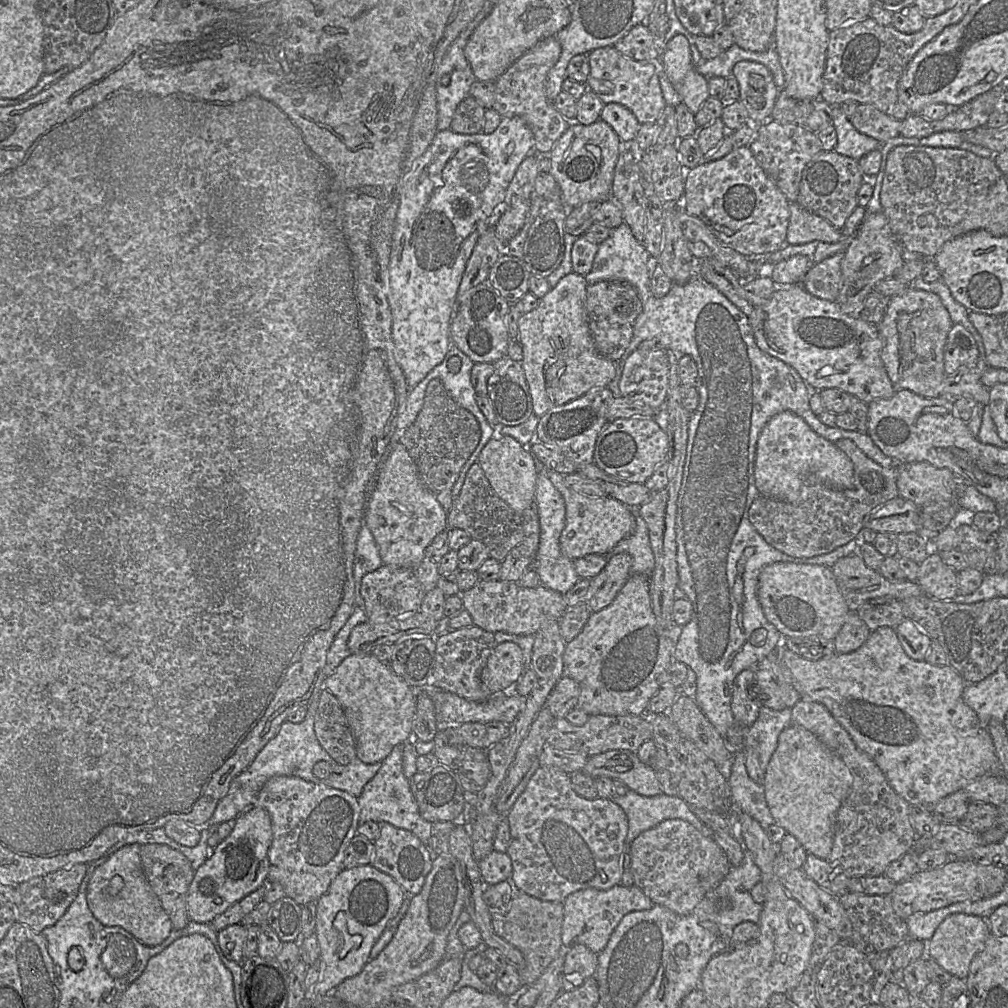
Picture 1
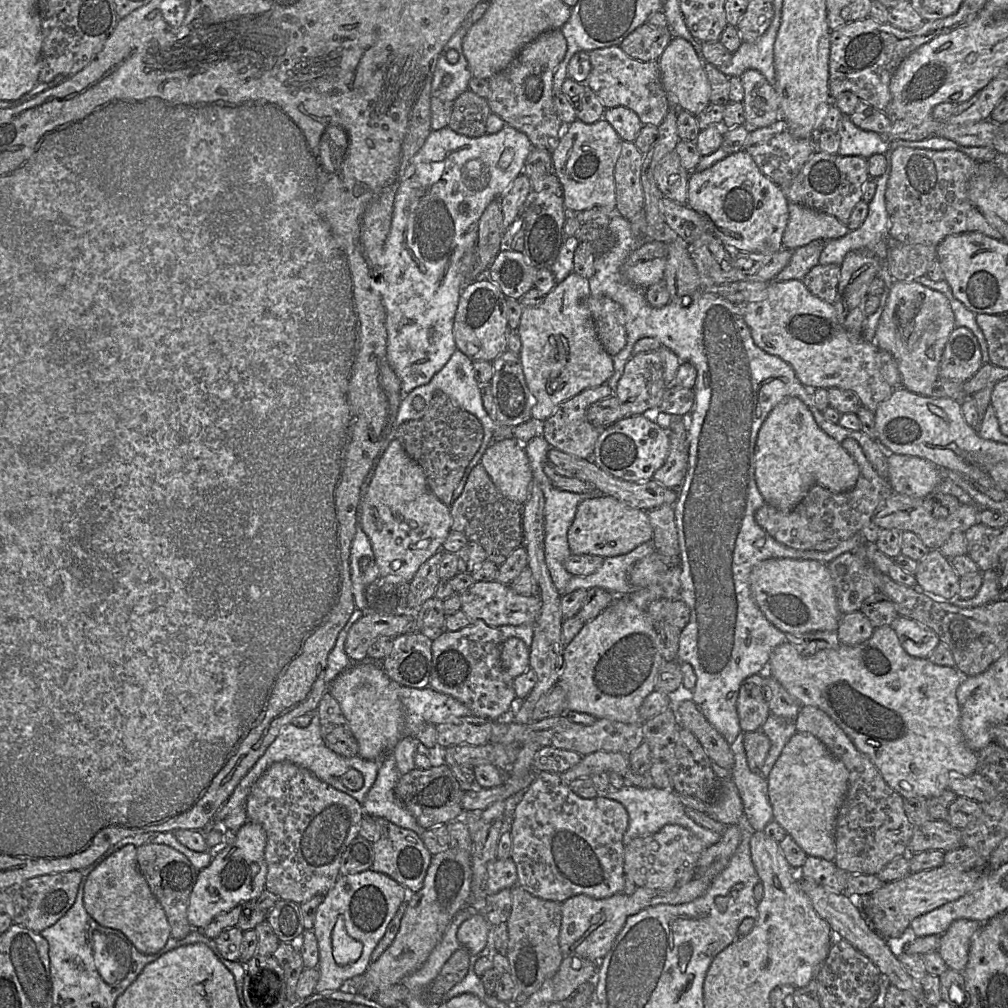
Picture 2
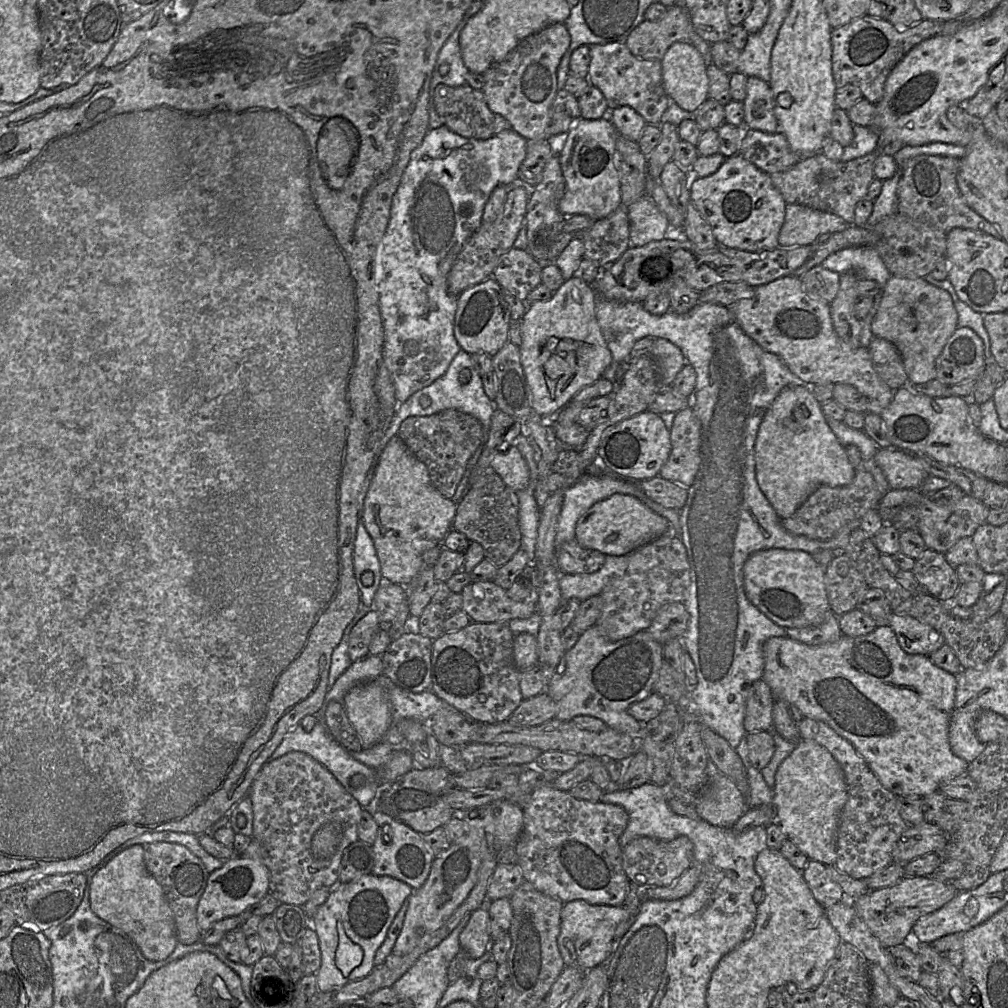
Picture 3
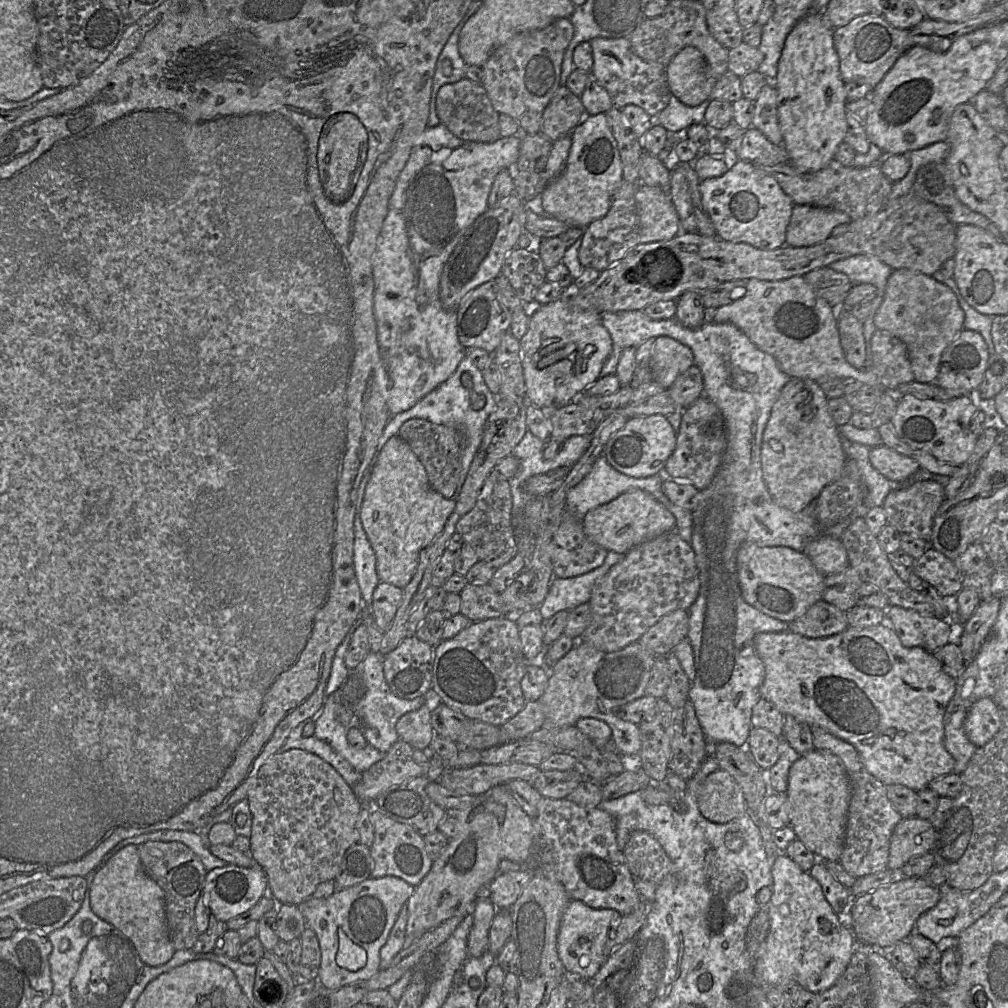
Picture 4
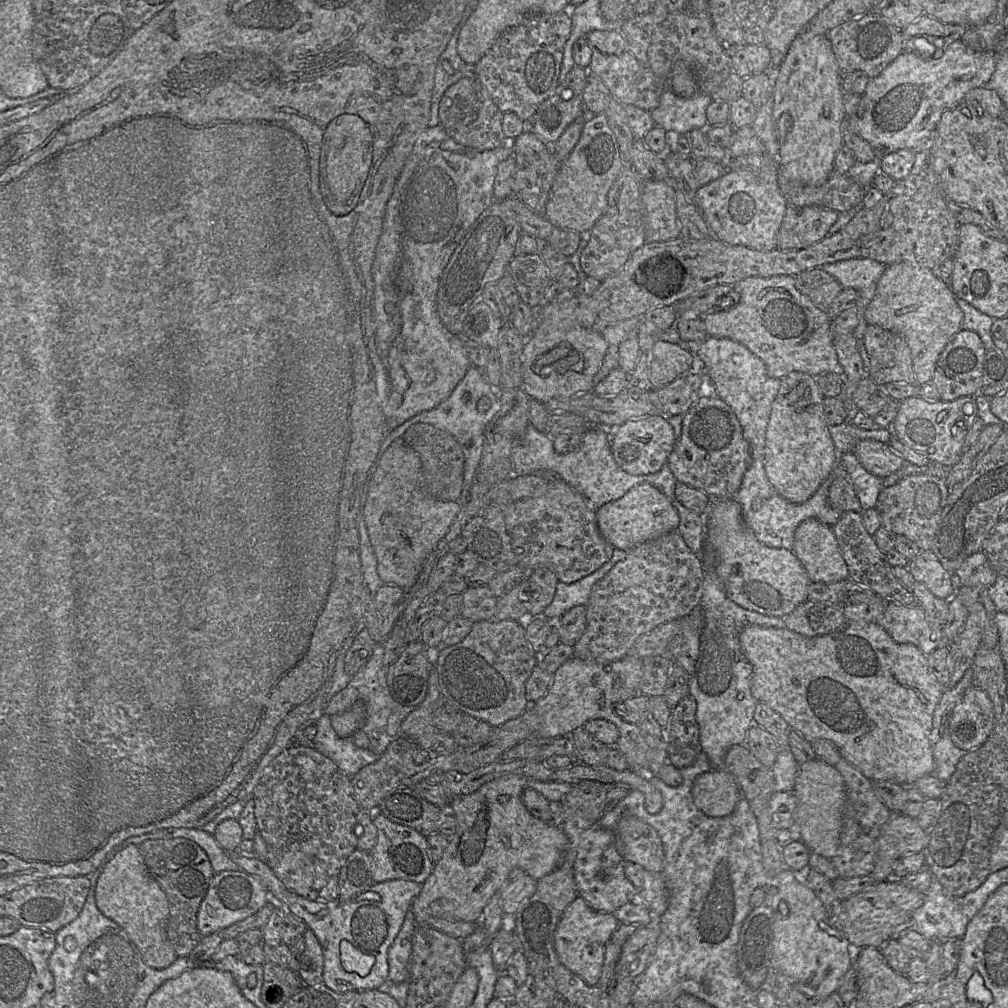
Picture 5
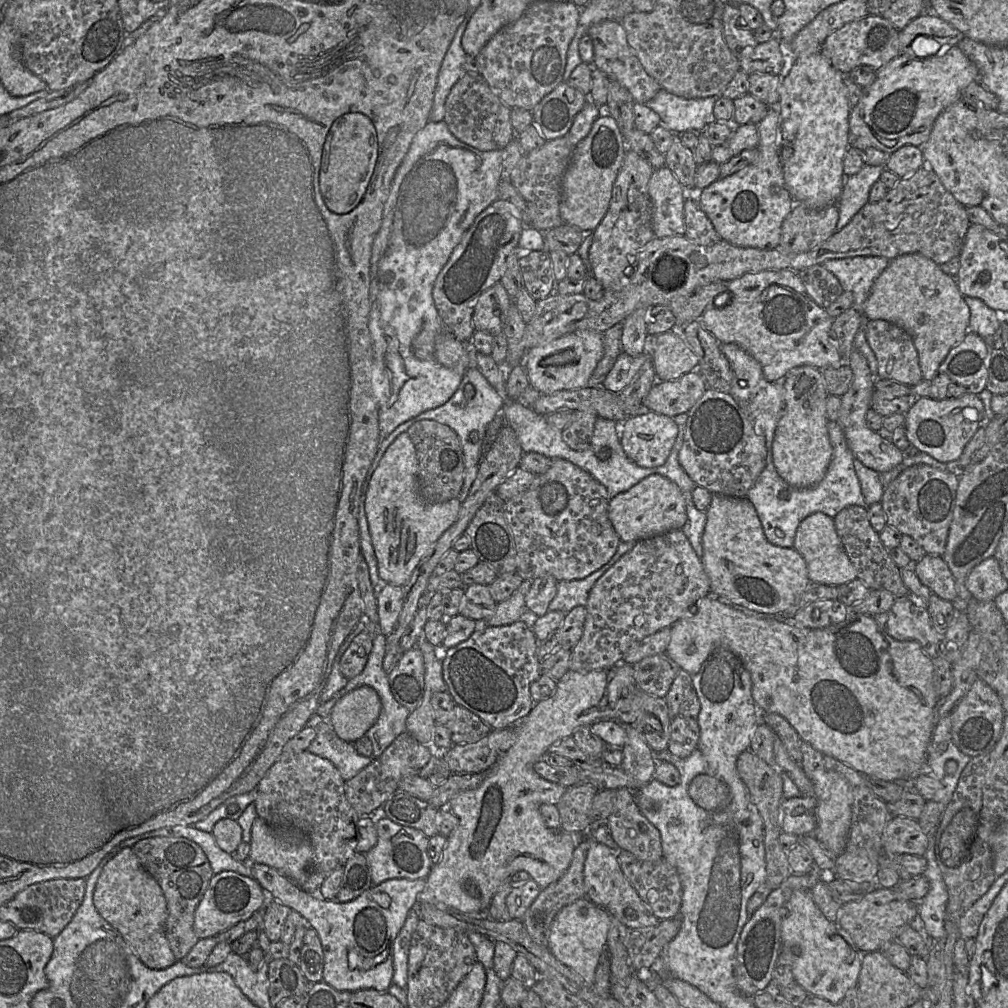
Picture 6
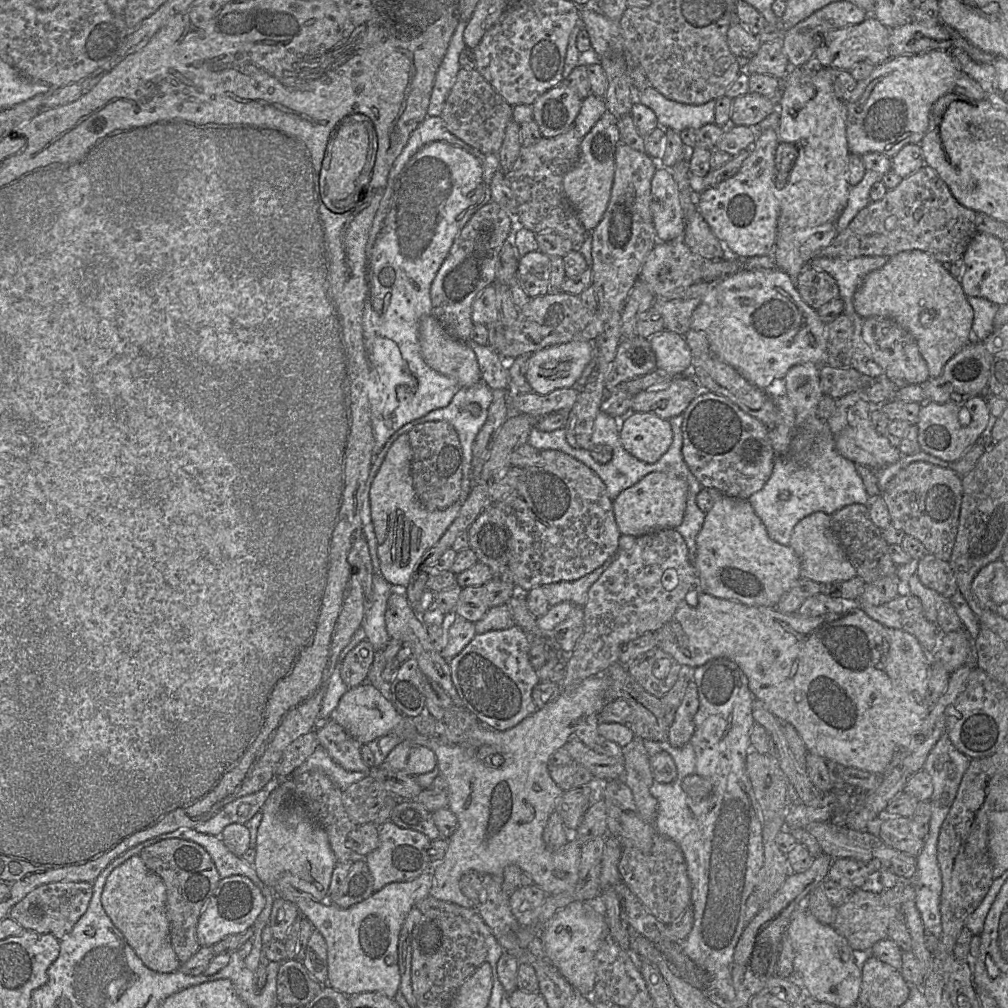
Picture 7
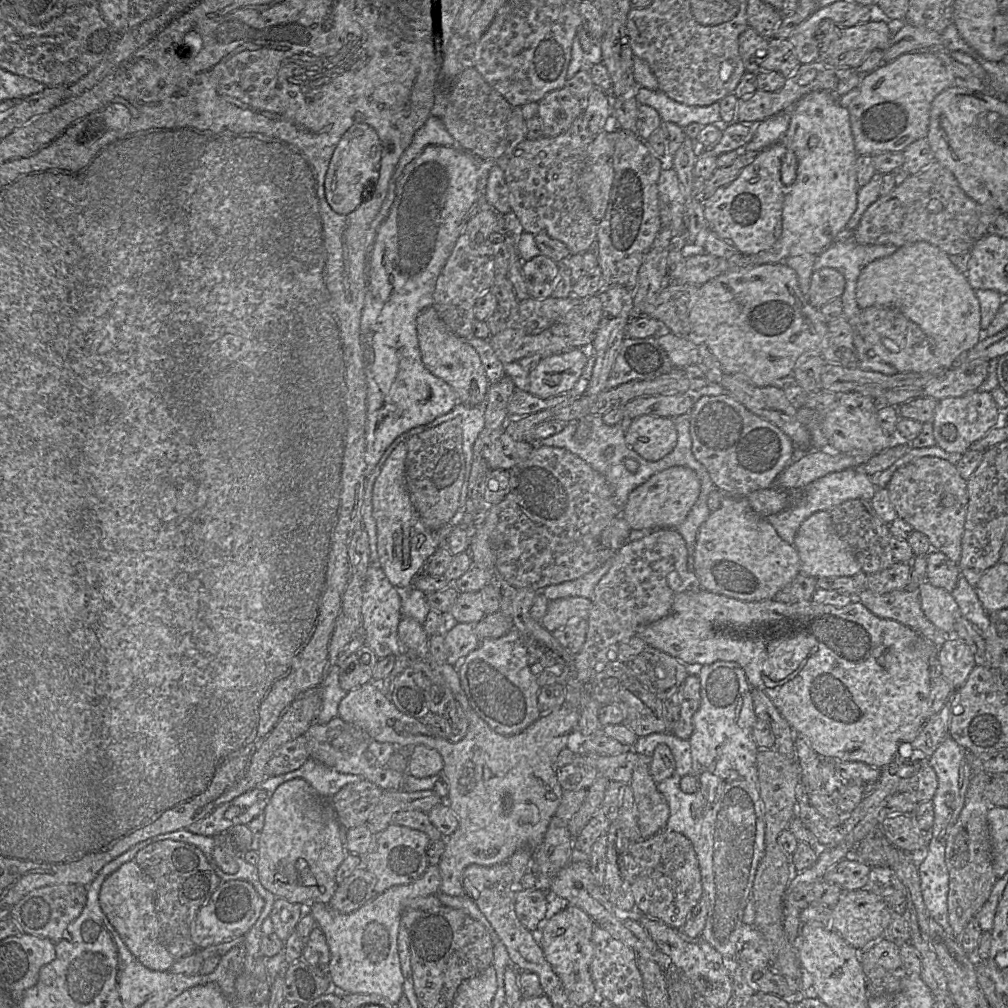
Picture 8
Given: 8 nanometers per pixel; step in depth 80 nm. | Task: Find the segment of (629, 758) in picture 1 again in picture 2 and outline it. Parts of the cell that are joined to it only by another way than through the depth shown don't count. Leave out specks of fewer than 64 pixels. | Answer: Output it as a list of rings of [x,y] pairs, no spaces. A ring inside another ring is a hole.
[[[594,752],[582,757],[580,762],[559,774],[563,783],[569,783],[579,778],[590,778],[599,772],[616,772],[625,780],[625,785],[632,785],[640,788],[649,788],[652,785],[651,777],[639,775],[631,770],[629,756],[618,752]]]

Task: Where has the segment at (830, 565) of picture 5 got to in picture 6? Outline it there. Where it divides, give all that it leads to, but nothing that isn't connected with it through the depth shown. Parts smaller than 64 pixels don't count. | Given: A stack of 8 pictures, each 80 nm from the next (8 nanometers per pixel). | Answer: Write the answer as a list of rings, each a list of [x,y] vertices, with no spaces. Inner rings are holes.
[[[822,512],[810,514],[801,521],[796,530],[793,548],[803,557],[811,582],[839,586],[857,577],[837,535],[833,518]]]

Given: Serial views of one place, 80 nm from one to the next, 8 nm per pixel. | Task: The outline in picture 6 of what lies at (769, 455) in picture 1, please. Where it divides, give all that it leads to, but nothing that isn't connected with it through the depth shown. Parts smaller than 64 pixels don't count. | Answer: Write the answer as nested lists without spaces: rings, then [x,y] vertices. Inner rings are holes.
[[[809,365],[792,368],[783,378],[784,409],[772,442],[772,457],[777,473],[789,485],[809,488],[825,476],[832,459],[828,433],[826,400],[829,395],[821,370]]]

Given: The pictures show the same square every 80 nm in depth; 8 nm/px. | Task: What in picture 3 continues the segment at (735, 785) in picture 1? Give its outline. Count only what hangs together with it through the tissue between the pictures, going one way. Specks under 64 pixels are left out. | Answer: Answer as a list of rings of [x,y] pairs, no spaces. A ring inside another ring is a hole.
[[[746,735],[741,739],[737,748],[737,754],[741,757],[747,772],[748,793],[746,795],[747,806],[756,808],[774,804],[774,790],[767,785],[761,770],[755,768],[748,759]]]

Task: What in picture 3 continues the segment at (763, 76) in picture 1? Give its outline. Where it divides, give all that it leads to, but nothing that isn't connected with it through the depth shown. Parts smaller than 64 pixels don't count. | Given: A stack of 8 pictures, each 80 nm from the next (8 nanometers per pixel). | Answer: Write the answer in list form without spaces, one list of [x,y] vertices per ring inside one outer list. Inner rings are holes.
[[[748,77],[744,104],[746,127],[766,133],[779,131],[774,112],[773,92],[769,83],[757,77]]]

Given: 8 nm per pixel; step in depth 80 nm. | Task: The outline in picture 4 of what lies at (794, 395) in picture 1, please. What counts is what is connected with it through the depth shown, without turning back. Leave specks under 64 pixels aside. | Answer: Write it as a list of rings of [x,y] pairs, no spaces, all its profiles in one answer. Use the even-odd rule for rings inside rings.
[[[640,310],[605,312],[600,314],[600,318],[611,337],[612,349],[599,378],[615,374],[620,355],[625,348],[637,348],[643,342],[659,336],[669,337],[691,350],[693,364],[699,369],[702,377],[702,396],[713,402],[725,419],[727,448],[722,463],[711,484],[697,493],[696,507],[691,511],[693,525],[690,544],[695,553],[700,588],[697,599],[688,610],[687,639],[692,645],[695,663],[695,679],[690,684],[688,700],[694,705],[696,717],[710,747],[727,742],[745,748],[752,727],[752,709],[760,698],[759,689],[765,674],[764,664],[756,653],[753,638],[758,633],[784,631],[787,629],[787,623],[772,618],[745,602],[737,576],[738,550],[744,543],[750,542],[760,547],[785,546],[803,552],[808,542],[822,534],[839,539],[850,524],[851,517],[828,527],[821,527],[813,516],[813,502],[801,511],[793,512],[778,506],[769,495],[760,470],[762,434],[771,407],[788,375],[779,368],[774,357],[760,350],[738,327],[729,322],[705,321],[700,327],[689,329],[675,317],[653,320]]]

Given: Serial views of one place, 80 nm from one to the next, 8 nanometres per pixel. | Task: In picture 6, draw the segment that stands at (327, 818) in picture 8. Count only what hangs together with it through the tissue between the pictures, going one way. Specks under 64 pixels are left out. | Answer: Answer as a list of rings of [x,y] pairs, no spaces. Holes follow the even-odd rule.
[[[257,817],[252,825],[250,845],[250,863],[268,865],[298,886],[307,880],[307,873],[313,866],[314,852],[309,839],[302,832],[290,828],[273,828]]]

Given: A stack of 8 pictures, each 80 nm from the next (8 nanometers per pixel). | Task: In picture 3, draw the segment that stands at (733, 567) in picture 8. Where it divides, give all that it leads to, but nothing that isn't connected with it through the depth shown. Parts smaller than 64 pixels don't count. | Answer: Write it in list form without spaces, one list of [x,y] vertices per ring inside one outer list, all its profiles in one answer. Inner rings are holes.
[[[768,549],[754,552],[749,556],[743,565],[743,578],[744,578],[744,591],[747,599],[761,611],[767,618],[773,621],[775,624],[782,626],[783,628],[805,628],[819,626],[826,618],[826,613],[831,611],[828,603],[826,588],[824,584],[825,568],[819,565],[815,559],[808,553],[799,550],[786,550],[786,549]]]

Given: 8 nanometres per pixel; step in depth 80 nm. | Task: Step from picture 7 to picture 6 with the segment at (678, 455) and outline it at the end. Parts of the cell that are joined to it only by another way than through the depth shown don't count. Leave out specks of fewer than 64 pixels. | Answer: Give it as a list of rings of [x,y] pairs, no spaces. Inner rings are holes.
[[[687,414],[677,415],[673,417],[673,421],[677,426],[678,433],[672,450],[666,462],[662,466],[653,467],[648,469],[648,471],[655,471],[655,474],[659,474],[673,481],[679,487],[680,491],[684,495],[684,498],[690,499],[696,484],[685,472],[678,460],[679,451],[683,444],[684,427],[687,421]]]

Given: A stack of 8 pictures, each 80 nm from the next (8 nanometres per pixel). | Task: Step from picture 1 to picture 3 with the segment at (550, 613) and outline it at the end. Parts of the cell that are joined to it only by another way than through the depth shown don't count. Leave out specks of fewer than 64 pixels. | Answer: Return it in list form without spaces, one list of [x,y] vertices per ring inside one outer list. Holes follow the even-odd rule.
[[[492,581],[471,582],[459,593],[461,595],[461,611],[475,623],[501,623],[512,619],[526,619],[536,612],[535,600],[514,601],[506,590],[497,586]]]

